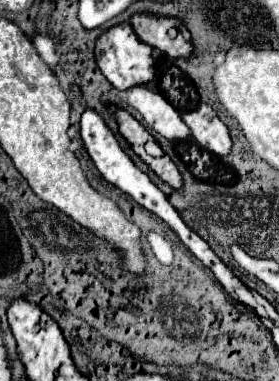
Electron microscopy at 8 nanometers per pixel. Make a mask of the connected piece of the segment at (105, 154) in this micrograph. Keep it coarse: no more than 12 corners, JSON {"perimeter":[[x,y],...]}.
{"perimeter":[[96,111],[80,135],[108,183],[152,211],[234,297],[240,279],[122,151]]}

